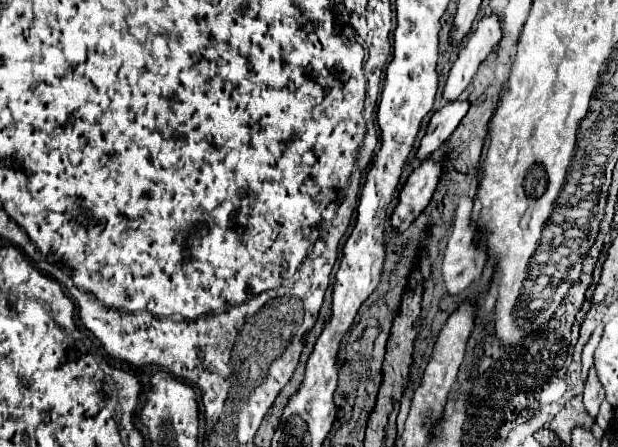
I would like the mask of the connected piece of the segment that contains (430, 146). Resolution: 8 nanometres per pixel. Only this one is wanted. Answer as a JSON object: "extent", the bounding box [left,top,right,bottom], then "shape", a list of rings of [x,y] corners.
{"extent":[416,101,470,161],"shape":[[[454,101],[450,105],[444,105],[442,109],[438,109],[432,115],[432,119],[428,123],[428,129],[426,129],[426,133],[420,141],[418,153],[416,153],[418,161],[426,161],[426,157],[430,159],[430,155],[444,145],[444,141],[454,133],[454,129],[458,127],[462,117],[466,115],[468,107],[470,107],[468,101],[462,101],[462,103]]]}

